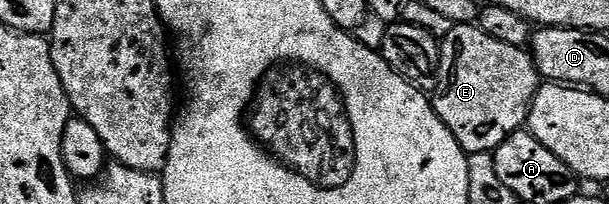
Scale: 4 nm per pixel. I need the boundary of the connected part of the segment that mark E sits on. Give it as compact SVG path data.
M477 23L455 24L451 32L441 37L438 53L438 85L432 93L434 113L442 119L444 126L456 138L456 142L466 153L493 152L514 132L527 123L530 103L540 87L538 68L534 57L526 48L507 46L492 38Z

